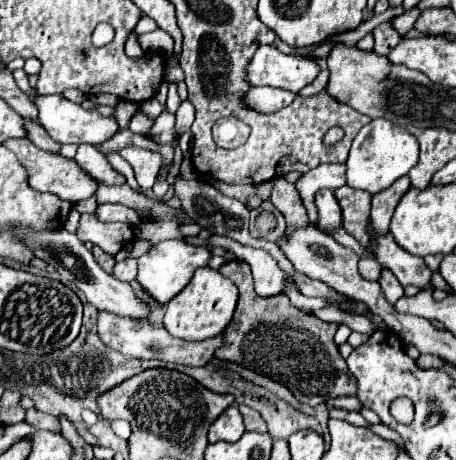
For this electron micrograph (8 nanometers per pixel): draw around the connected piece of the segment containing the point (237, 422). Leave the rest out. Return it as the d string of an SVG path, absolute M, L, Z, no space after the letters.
M231 405L229 409L225 409L217 421L211 423L209 427L209 443L217 443L217 441L237 441L241 435L245 433L243 427L243 419L241 413L237 409L237 405Z

